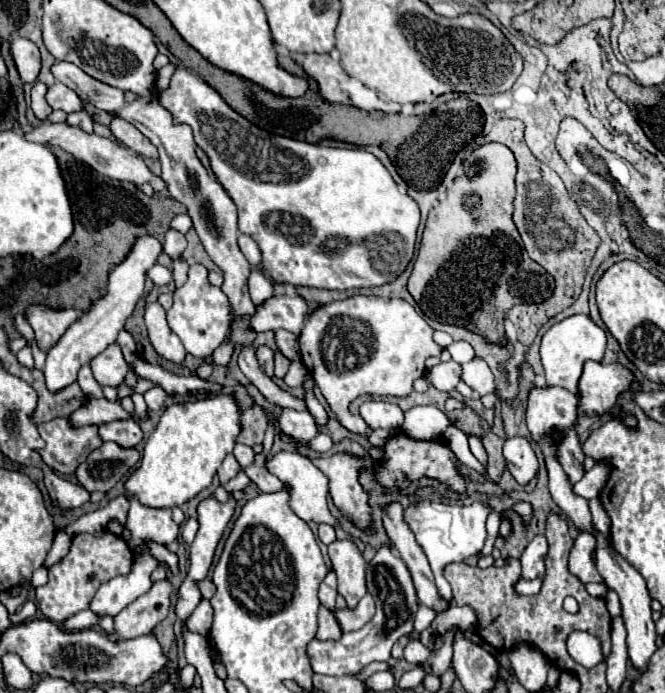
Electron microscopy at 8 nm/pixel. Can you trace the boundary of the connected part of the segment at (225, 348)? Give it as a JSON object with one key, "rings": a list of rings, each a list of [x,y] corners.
{"rings":[[[228,342],[228,344],[222,344],[220,348],[216,348],[214,350],[214,354],[212,354],[212,362],[216,364],[216,366],[226,366],[228,362],[230,362],[230,358],[232,358],[232,352],[238,348],[238,344],[236,342]]]}

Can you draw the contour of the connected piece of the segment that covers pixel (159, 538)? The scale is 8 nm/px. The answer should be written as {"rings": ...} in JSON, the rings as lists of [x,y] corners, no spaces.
{"rings":[[[130,498],[126,528],[130,530],[132,540],[152,540],[156,544],[170,544],[180,532],[178,524],[172,520],[170,508],[146,508],[134,498]]]}

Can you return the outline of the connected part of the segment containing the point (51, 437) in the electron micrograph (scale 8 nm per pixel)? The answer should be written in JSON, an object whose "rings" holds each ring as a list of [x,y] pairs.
{"rings":[[[68,418],[40,424],[38,432],[46,442],[40,450],[42,460],[60,474],[74,474],[74,468],[78,468],[94,448],[102,446],[96,426],[72,428]]]}

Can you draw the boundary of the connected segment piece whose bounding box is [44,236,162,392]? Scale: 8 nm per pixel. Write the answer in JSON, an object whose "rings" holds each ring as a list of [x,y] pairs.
{"rings":[[[140,236],[126,260],[118,264],[108,280],[108,294],[102,296],[102,300],[94,302],[90,310],[86,310],[78,324],[72,324],[66,330],[66,336],[48,352],[46,356],[46,366],[44,366],[44,378],[46,378],[46,388],[50,392],[60,392],[62,388],[70,386],[76,382],[78,370],[88,364],[92,358],[96,358],[100,352],[104,352],[110,344],[116,342],[118,332],[124,328],[126,318],[134,312],[136,302],[144,294],[144,280],[148,270],[156,264],[158,254],[162,252],[160,242],[154,236]]]}

